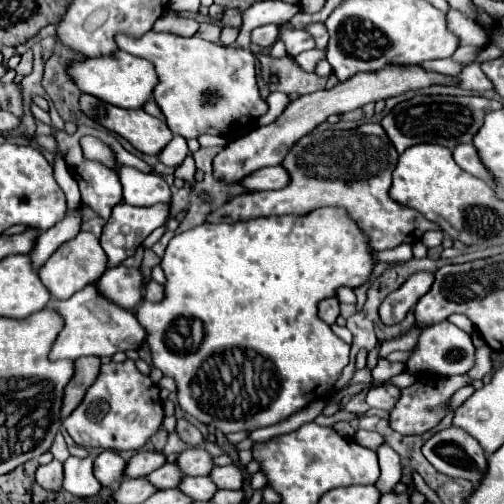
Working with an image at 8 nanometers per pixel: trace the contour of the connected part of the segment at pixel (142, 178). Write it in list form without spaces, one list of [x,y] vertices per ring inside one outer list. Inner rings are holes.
[[[120,166],[118,170],[120,182],[124,186],[124,202],[132,206],[154,206],[154,204],[170,204],[172,192],[162,176],[150,172],[138,172],[136,168]]]

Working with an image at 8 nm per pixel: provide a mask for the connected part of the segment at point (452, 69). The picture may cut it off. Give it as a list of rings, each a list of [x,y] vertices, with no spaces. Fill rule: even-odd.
[[[448,58],[448,60],[422,62],[420,66],[426,66],[426,70],[434,70],[434,72],[438,72],[438,74],[450,74],[450,76],[454,76],[454,74],[458,74],[458,72],[462,70],[462,66],[456,64],[456,62],[452,62],[450,58]]]

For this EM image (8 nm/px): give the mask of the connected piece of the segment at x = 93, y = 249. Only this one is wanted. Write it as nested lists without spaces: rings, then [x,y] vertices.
[[[80,232],[76,238],[62,244],[50,256],[50,260],[38,270],[38,276],[40,276],[42,284],[48,288],[52,298],[66,300],[72,294],[76,294],[78,290],[82,290],[84,286],[88,286],[90,282],[96,282],[106,270],[108,270],[106,268],[106,254],[104,254],[100,242],[90,232]]]

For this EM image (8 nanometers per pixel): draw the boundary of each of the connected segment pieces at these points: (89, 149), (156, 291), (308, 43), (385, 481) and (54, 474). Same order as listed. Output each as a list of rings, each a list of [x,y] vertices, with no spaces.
[[[84,136],[82,138],[82,150],[86,154],[86,158],[92,158],[92,160],[100,160],[104,162],[106,166],[112,166],[112,152],[108,146],[104,146],[98,138],[92,138],[92,136]]]
[[[150,280],[150,282],[146,284],[146,296],[144,296],[144,298],[150,300],[150,302],[158,302],[158,300],[164,298],[164,288],[162,288],[158,282]]]
[[[279,26],[279,31],[281,32],[280,39],[284,40],[286,52],[288,52],[290,56],[298,56],[298,54],[304,52],[304,50],[316,48],[314,38],[312,38],[306,30],[282,29],[282,27]]]
[[[383,443],[376,451],[381,470],[376,487],[382,495],[391,492],[402,476],[402,464],[400,456]]]
[[[52,460],[50,464],[38,466],[36,480],[46,490],[60,490],[60,486],[62,486],[62,462]]]

